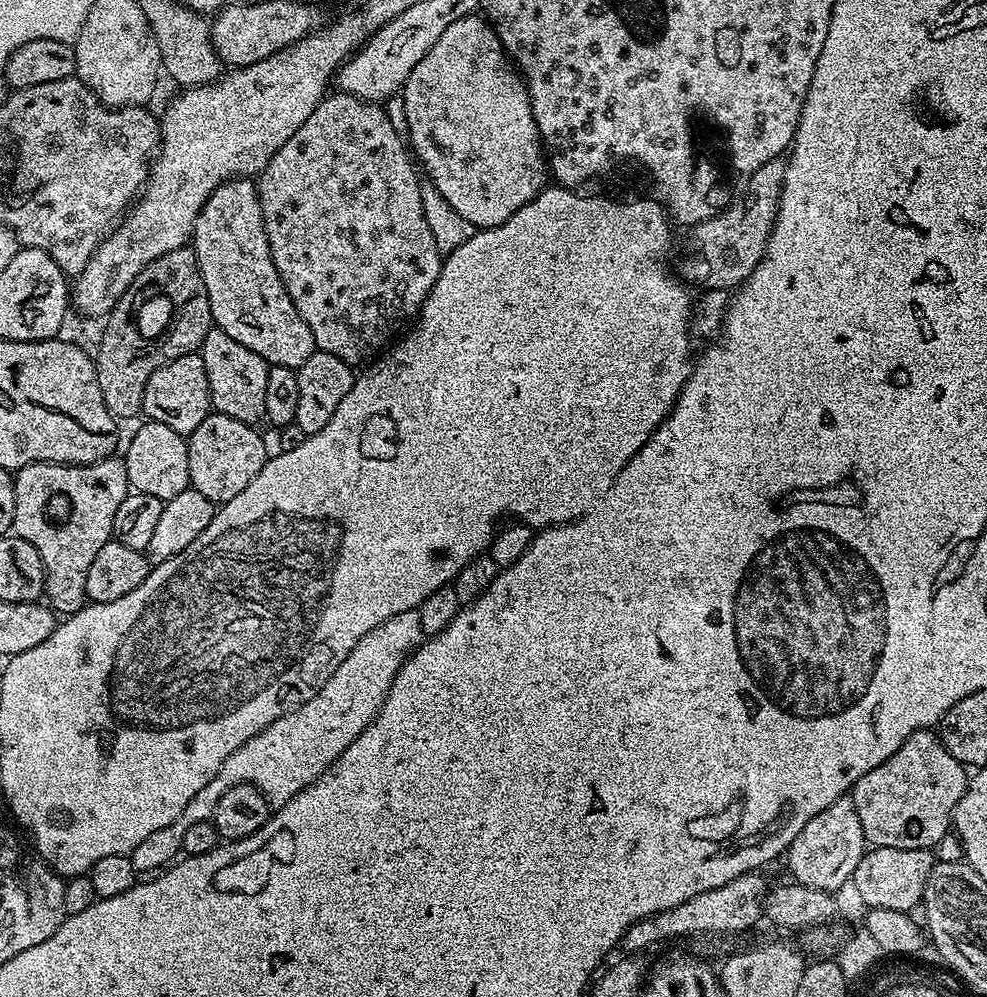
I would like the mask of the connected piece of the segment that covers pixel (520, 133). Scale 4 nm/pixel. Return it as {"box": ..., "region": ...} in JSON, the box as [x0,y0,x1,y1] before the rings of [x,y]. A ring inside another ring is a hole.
{"box":[402,14,550,229],"region":[[[471,14],[454,22],[452,26],[448,26],[443,31],[442,36],[438,38],[438,42],[430,47],[426,56],[410,72],[408,80],[404,83],[402,95],[406,106],[406,122],[408,123],[406,140],[422,169],[423,175],[426,178],[428,175],[429,180],[427,181],[431,187],[436,188],[442,194],[442,198],[446,198],[450,202],[450,206],[454,206],[454,210],[458,210],[458,214],[462,214],[462,218],[466,218],[466,222],[473,224],[476,229],[493,228],[506,222],[506,218],[518,214],[518,210],[522,210],[522,206],[526,206],[549,183],[550,164],[546,159],[546,149],[540,138],[540,131],[534,122],[534,114],[530,110],[528,86],[524,83],[523,76],[514,67],[508,53],[505,52],[495,28],[488,23],[483,15]]]}

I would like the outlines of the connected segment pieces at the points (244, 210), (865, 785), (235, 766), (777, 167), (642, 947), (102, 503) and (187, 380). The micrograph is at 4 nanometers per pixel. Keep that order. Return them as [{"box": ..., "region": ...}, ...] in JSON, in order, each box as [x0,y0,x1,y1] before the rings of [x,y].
[{"box":[190,179,318,370],"region":[[[251,179],[227,180],[214,190],[214,194],[210,194],[210,198],[206,198],[206,206],[202,206],[192,227],[190,247],[196,255],[200,281],[206,286],[206,294],[210,298],[210,314],[215,327],[230,334],[234,342],[242,342],[246,350],[254,350],[254,354],[262,357],[269,366],[299,370],[315,354],[318,349],[314,334],[310,334],[310,326],[302,322],[302,314],[294,310],[294,302],[290,302],[290,294],[286,294],[286,286],[282,286],[282,278],[274,266],[266,226],[262,222],[260,199]]]},{"box":[850,728,970,849],"region":[[[919,728],[914,734],[910,734],[910,738],[906,738],[906,742],[902,742],[902,746],[898,746],[898,750],[894,750],[894,754],[890,754],[890,758],[886,758],[886,762],[882,762],[882,766],[874,766],[874,770],[862,774],[862,778],[858,778],[858,782],[852,786],[850,795],[854,802],[854,810],[858,810],[858,822],[862,822],[862,834],[865,841],[873,848],[935,849],[936,843],[952,828],[952,815],[962,798],[962,794],[966,794],[969,779],[970,776],[965,765],[960,764],[958,758],[954,758],[954,754],[950,754],[950,750],[946,750],[946,746],[940,741],[939,735],[932,728]]]},{"box":[131,611,426,874],"region":[[[419,611],[394,614],[382,626],[374,626],[346,654],[346,662],[334,670],[330,679],[316,691],[302,706],[292,712],[282,714],[264,732],[259,732],[250,742],[238,746],[234,754],[222,762],[218,774],[186,802],[186,810],[170,822],[170,826],[162,826],[162,830],[154,830],[144,841],[138,842],[131,852],[132,865],[138,874],[154,874],[173,863],[181,855],[180,847],[186,829],[194,826],[194,822],[211,820],[216,813],[218,798],[239,784],[253,784],[266,798],[266,802],[278,809],[294,794],[298,794],[306,786],[310,786],[324,771],[331,766],[340,755],[374,722],[381,706],[386,702],[390,686],[404,665],[404,661],[424,643],[426,637],[422,630]]]},{"box":[679,159,787,290],"region":[[[783,159],[771,160],[766,162],[766,166],[758,166],[758,170],[754,170],[744,185],[742,195],[733,200],[729,208],[687,229],[688,237],[680,252],[679,275],[689,285],[697,284],[700,290],[735,290],[746,282],[746,278],[750,278],[750,274],[754,274],[758,262],[762,262],[776,221],[786,172],[787,163]]]},{"box":[622,872,766,954],"region":[[[748,872],[745,876],[734,878],[734,882],[726,882],[726,886],[718,886],[718,890],[706,890],[706,894],[696,894],[690,902],[682,902],[682,906],[674,906],[670,910],[662,910],[657,916],[644,918],[634,922],[628,928],[622,941],[622,948],[628,954],[644,954],[647,948],[655,944],[664,944],[667,940],[676,940],[679,936],[732,936],[735,932],[748,932],[764,916],[764,898],[766,887],[760,874]]]},{"box":[12,454,130,614],"region":[[[113,454],[97,464],[28,464],[15,473],[14,479],[16,505],[12,526],[15,535],[26,538],[26,542],[38,550],[38,558],[42,558],[47,603],[57,614],[77,612],[88,600],[86,574],[90,570],[90,562],[94,562],[98,550],[112,539],[114,514],[118,514],[118,506],[122,506],[130,491],[124,461]]]},{"box":[142,352,212,434],"region":[[[191,352],[182,358],[174,358],[174,362],[166,362],[166,366],[150,374],[142,398],[142,412],[148,420],[162,422],[162,426],[170,426],[170,430],[187,434],[198,430],[198,426],[202,426],[202,422],[212,411],[206,366],[199,352]]]}]

